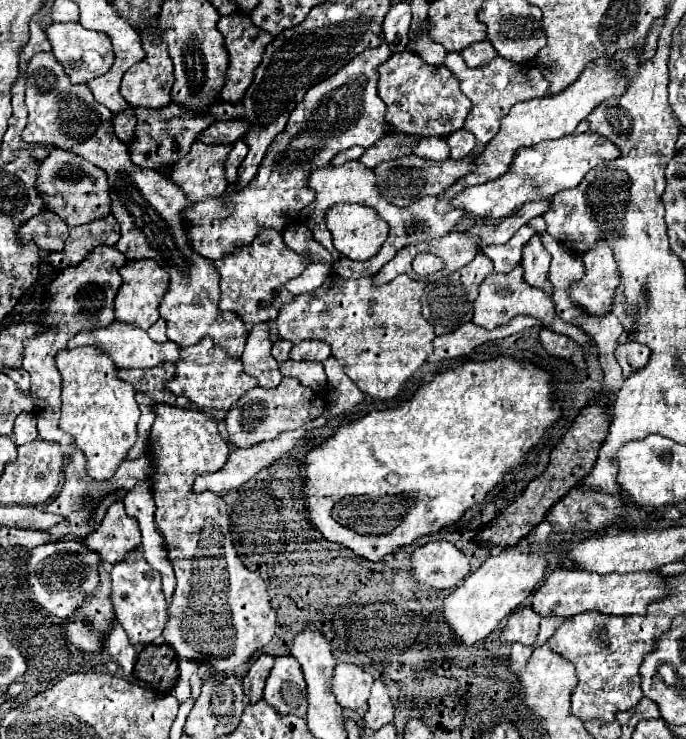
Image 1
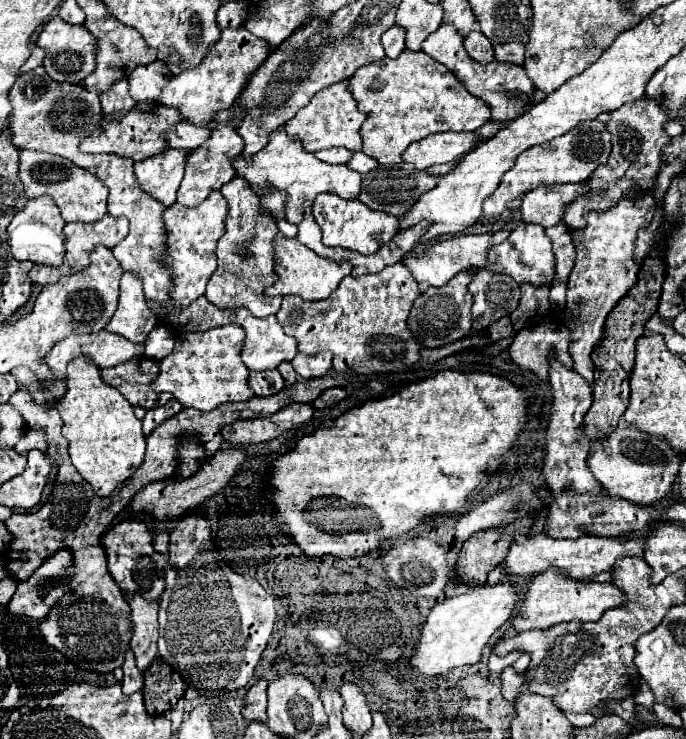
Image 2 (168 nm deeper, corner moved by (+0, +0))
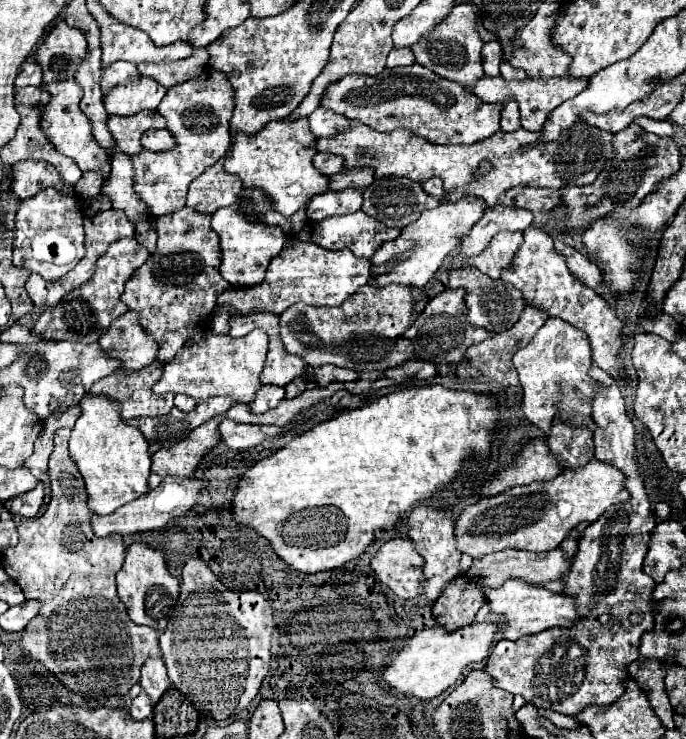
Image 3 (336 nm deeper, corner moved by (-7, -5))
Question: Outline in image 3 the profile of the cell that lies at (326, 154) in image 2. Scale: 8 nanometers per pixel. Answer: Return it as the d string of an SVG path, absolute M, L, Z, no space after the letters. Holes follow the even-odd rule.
M317 152L313 158L313 166L319 172L331 176L331 174L337 174L339 170L343 170L343 158L339 158L337 154L319 154Z

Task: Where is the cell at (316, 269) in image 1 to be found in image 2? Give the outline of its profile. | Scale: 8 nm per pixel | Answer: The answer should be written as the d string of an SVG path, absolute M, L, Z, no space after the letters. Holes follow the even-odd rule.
M282 233L274 239L274 267L278 281L272 285L272 295L297 295L306 301L320 301L330 297L330 293L338 287L338 283L350 275L352 263L350 261L332 261L316 255L312 249L302 245L298 239L288 239Z

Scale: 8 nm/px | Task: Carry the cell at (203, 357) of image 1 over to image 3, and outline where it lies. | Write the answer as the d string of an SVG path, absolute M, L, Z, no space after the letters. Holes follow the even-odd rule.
M253 330L243 338L231 338L227 334L205 334L199 342L185 344L179 354L167 364L163 364L163 376L153 386L155 394L187 394L197 404L207 398L227 396L235 402L253 402L257 388L261 386L259 374L263 370L269 338L263 330Z

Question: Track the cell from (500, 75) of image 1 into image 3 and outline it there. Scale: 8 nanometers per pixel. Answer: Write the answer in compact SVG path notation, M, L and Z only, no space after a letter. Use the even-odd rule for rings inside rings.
M457 4L449 16L425 38L421 38L415 46L411 46L415 60L421 66L427 66L429 70L435 70L435 74L455 80L461 86L473 86L479 82L479 78L485 78L483 66L481 66L481 46L483 40L479 38L477 32L477 14L473 12L471 4Z

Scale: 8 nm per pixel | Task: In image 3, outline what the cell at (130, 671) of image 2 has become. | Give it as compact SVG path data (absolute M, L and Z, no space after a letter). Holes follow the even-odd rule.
M141 690L141 694L139 694L137 698L133 698L129 712L131 712L131 716L133 716L135 720L145 720L145 718L151 718L151 716L153 716L151 700L147 698L147 694L143 694L143 690Z

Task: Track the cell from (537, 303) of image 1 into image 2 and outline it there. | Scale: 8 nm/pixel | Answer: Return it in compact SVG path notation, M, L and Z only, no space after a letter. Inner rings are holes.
M472 269L472 281L468 291L474 299L472 319L474 329L488 329L490 323L508 317L510 311L516 309L520 299L520 285L512 281L508 275L496 275L488 269Z

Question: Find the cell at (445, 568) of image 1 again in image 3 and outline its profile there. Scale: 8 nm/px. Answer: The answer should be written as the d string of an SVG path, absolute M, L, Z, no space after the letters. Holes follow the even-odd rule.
M409 538L385 542L371 558L371 568L377 580L403 600L415 600L423 594L423 558Z

